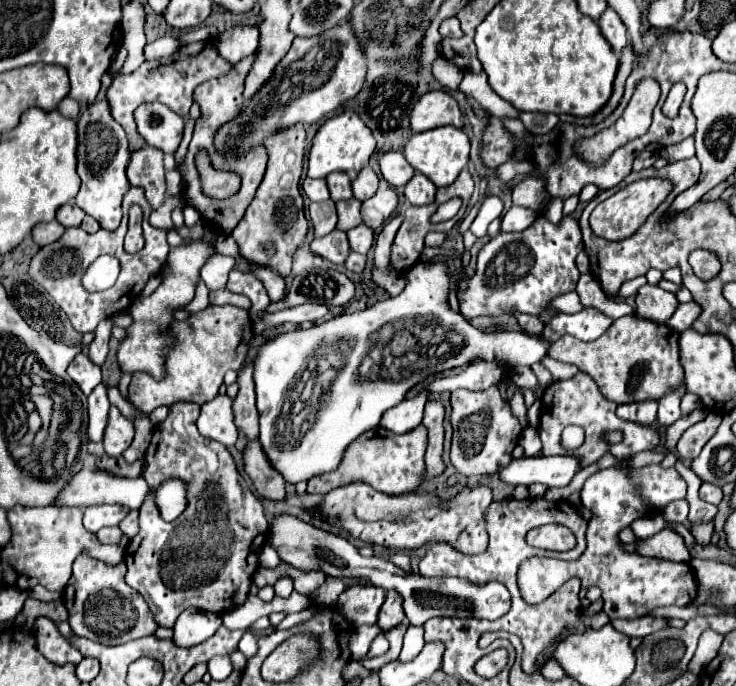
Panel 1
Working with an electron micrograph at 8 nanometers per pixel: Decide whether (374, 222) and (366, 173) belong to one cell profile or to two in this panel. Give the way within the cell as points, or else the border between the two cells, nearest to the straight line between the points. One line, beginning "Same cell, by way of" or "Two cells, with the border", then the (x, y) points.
Two cells, with the border (361, 203), (364, 202), (364, 200), (367, 200), (368, 198), (374, 196), (374, 194), (377, 192), (377, 189), (379, 189), (381, 185)

